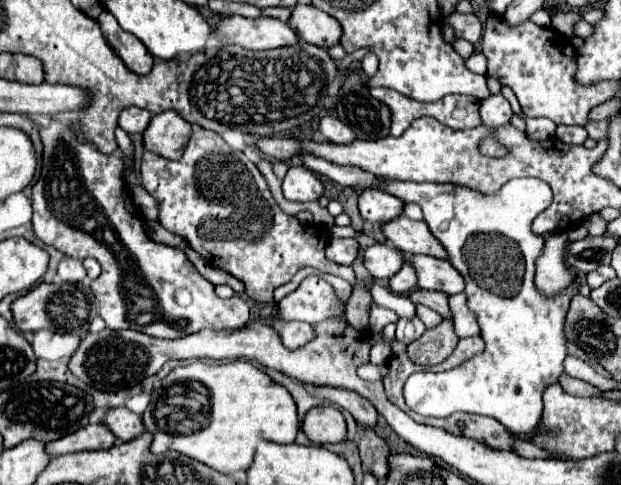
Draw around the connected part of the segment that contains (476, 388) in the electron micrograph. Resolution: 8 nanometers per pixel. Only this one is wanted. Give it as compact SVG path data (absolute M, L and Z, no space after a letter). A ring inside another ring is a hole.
M382 177L382 181L378 181L378 185L374 185L376 189L380 191L386 191L398 199L402 199L404 203L416 203L422 207L424 211L424 221L428 223L432 235L446 247L448 255L450 255L450 263L462 273L464 281L466 281L466 295L468 295L468 303L470 303L470 309L478 315L478 323L480 323L480 329L482 329L482 339L486 341L486 351L482 355L476 355L476 359L470 359L466 363L462 363L460 367L456 369L450 369L450 371L442 371L442 373L432 373L432 371L418 371L418 373L412 373L404 385L404 399L406 399L406 405L416 411L418 415L424 415L424 417L448 417L456 411L466 411L466 413L478 413L478 415L488 415L488 417L494 417L496 421L500 421L508 431L516 433L516 435L524 435L524 433L532 433L540 421L540 415L542 415L542 393L544 389L550 385L550 383L556 383L560 373L564 371L562 367L562 361L566 359L566 339L564 339L564 317L566 317L566 311L568 311L568 305L570 305L570 299L578 293L578 285L580 283L572 283L570 287L566 287L566 297L544 297L538 287L534 285L534 273L536 273L536 261L538 257L542 255L542 247L544 247L544 239L540 235L534 235L530 225L532 221L536 219L538 213L542 213L546 207L550 207L552 203L552 191L546 183L542 183L540 179L512 179L510 183L506 183L502 187L502 191L498 191L498 195L482 195L474 189L468 189L468 187L454 187L454 185L440 185L440 183L410 183L410 181L398 181L398 179L388 179L388 177Z

